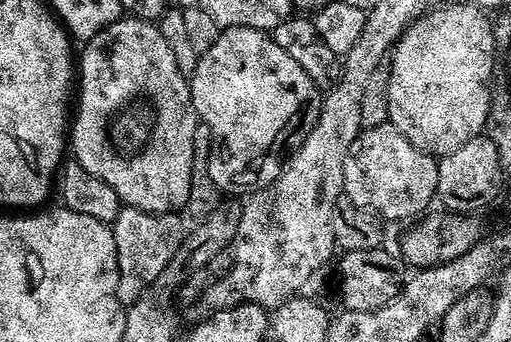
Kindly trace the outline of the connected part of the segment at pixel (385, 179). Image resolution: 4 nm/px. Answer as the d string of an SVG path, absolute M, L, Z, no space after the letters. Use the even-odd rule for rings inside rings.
M371 125L363 128L352 147L348 147L348 155L344 159L342 192L348 200L356 203L356 207L365 209L367 213L375 214L379 218L387 217L390 221L409 222L425 214L433 206L430 204L435 204L438 192L438 162L431 154L408 143L408 139L404 139L404 135L400 135L394 125Z

